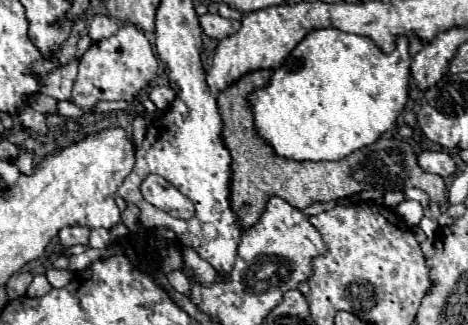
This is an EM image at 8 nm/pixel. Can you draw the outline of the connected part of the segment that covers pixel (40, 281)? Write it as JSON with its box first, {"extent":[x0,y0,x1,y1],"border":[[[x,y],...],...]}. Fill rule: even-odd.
{"extent":[26,276,52,298],"border":[[[34,276],[34,280],[32,280],[32,284],[30,284],[26,296],[30,296],[30,298],[38,298],[38,296],[48,294],[50,290],[52,290],[52,286],[50,286],[50,282],[48,282],[44,276]]]}

